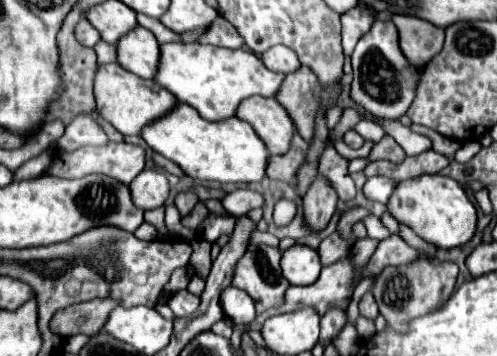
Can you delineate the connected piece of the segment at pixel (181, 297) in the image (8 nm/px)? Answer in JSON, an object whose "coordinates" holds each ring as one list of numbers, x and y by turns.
{"coordinates":[[178,291,178,293,174,293,172,299,168,301,168,307,174,311,174,315,176,315,178,319,196,313,196,311,198,311,198,305,200,305,200,297,192,295,190,291]]}

